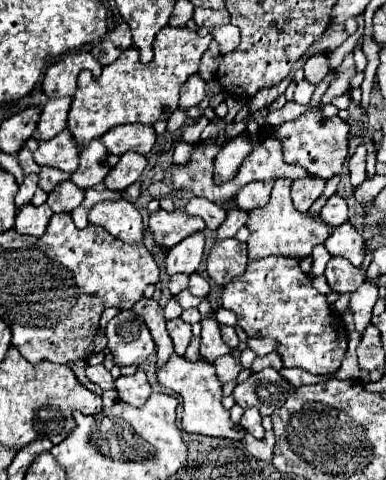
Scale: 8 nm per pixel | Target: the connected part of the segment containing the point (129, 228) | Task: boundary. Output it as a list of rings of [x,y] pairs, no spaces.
[[[105,200],[89,210],[89,222],[105,228],[123,242],[143,242],[141,214],[127,200]]]

